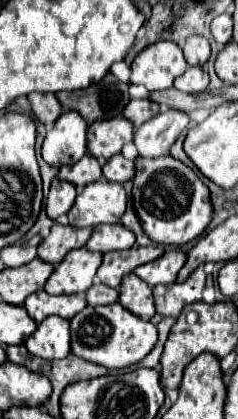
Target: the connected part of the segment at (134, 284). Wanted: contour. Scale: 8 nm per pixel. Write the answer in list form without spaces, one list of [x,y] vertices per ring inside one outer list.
[[[128,275],[128,279],[124,279],[124,283],[120,285],[120,303],[124,309],[142,319],[152,319],[156,313],[152,287],[136,275]]]

